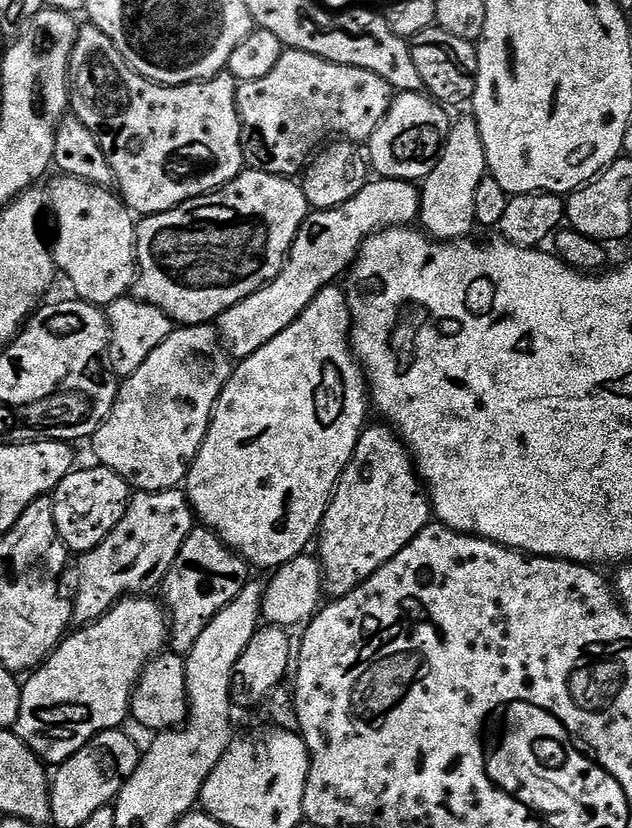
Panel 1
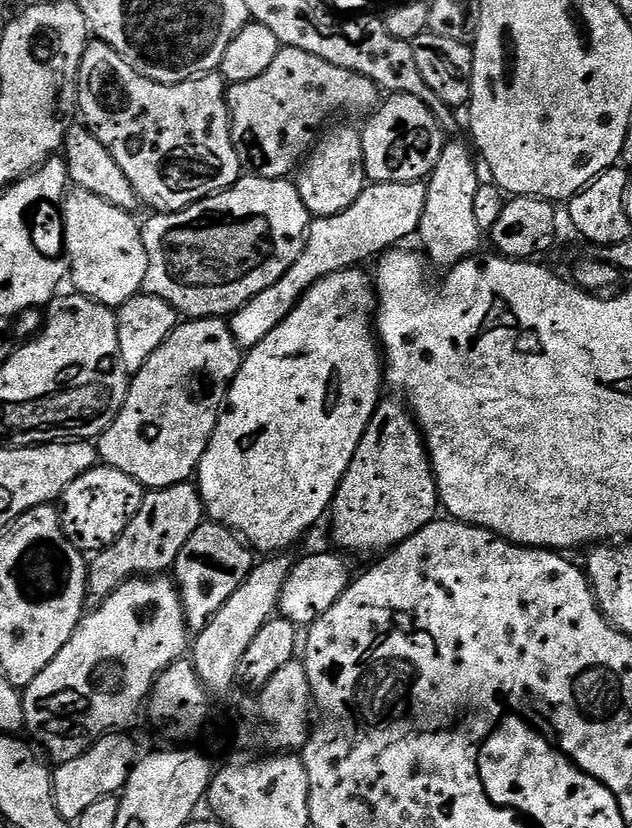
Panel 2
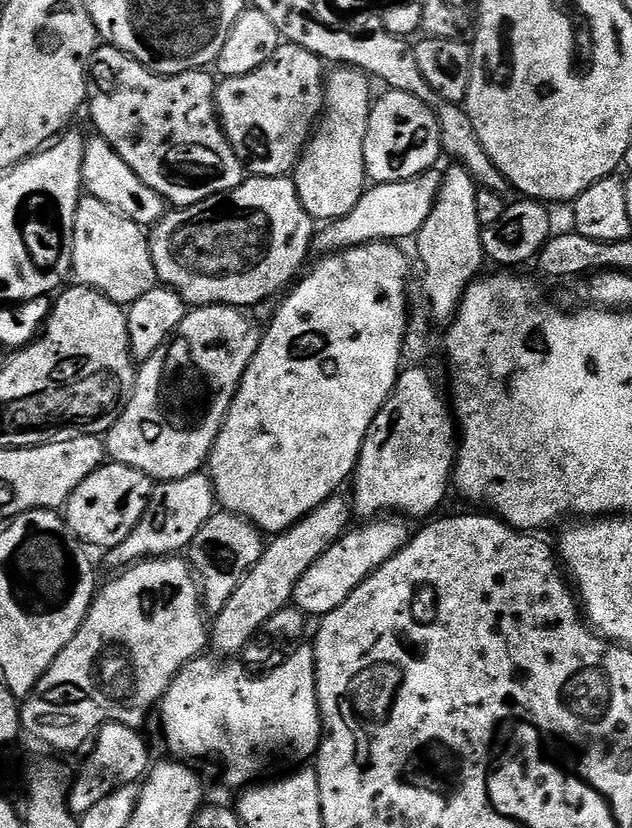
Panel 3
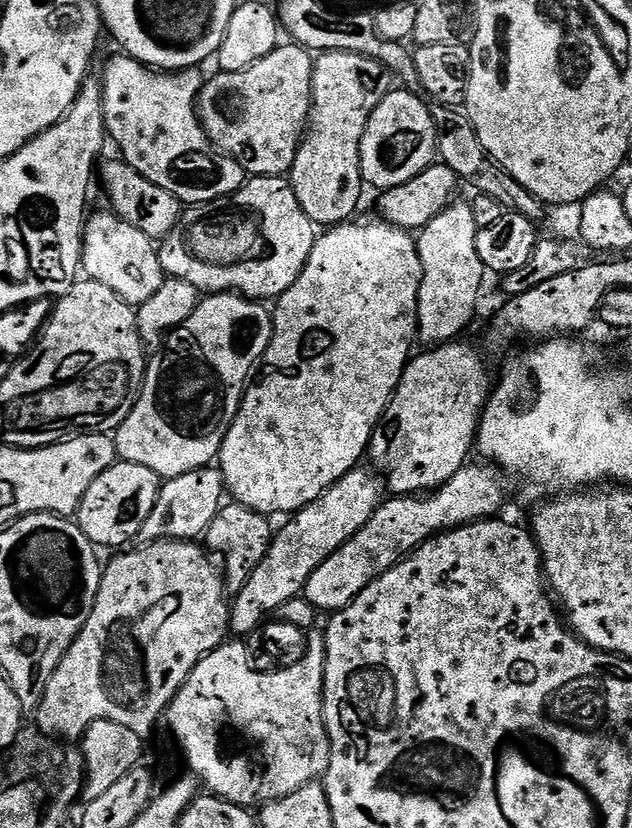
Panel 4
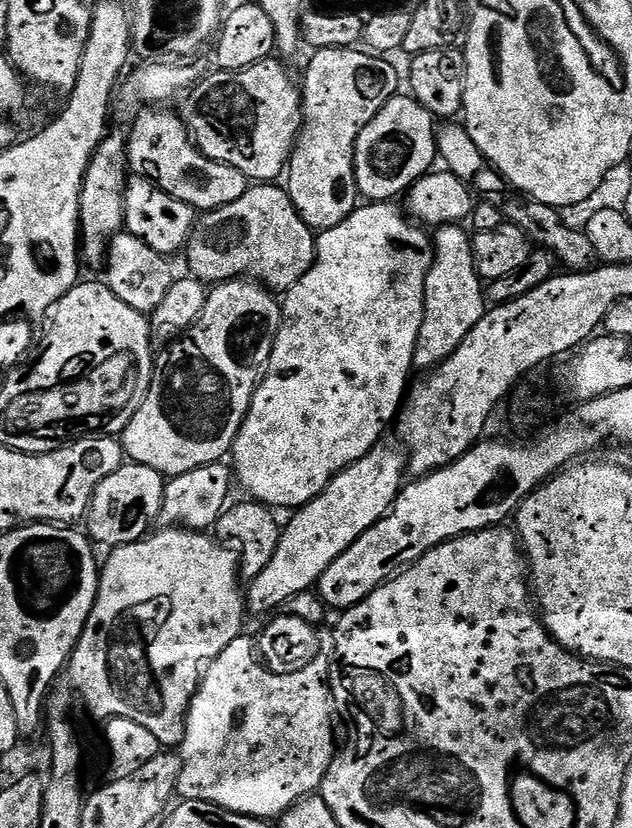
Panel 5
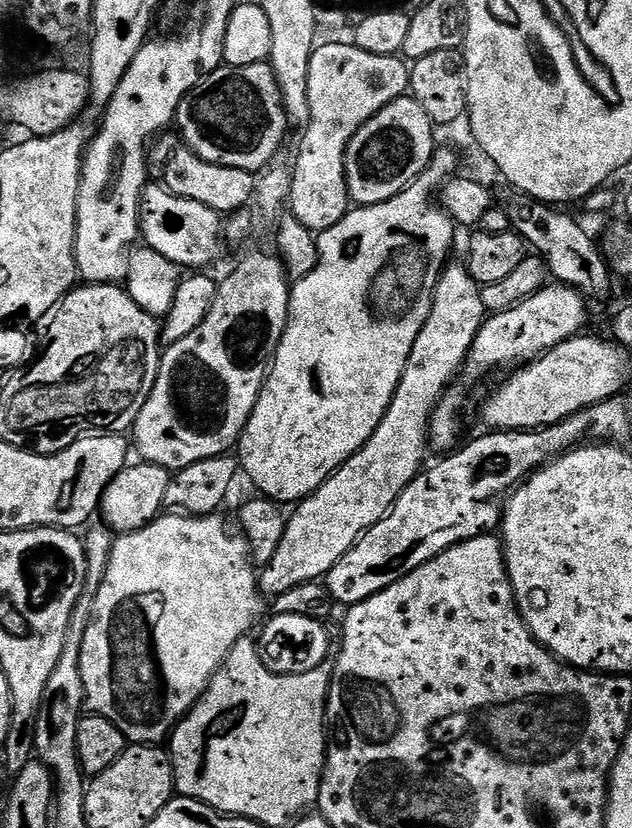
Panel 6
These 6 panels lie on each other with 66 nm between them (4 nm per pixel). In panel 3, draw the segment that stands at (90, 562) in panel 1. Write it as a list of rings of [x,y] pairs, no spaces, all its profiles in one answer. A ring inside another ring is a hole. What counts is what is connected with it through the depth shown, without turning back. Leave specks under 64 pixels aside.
[[[207,474],[161,483],[153,491],[146,514],[142,514],[142,522],[130,530],[130,538],[126,538],[126,542],[111,549],[110,556],[119,566],[131,566],[142,560],[183,553],[217,508],[216,491],[212,489],[212,478]]]

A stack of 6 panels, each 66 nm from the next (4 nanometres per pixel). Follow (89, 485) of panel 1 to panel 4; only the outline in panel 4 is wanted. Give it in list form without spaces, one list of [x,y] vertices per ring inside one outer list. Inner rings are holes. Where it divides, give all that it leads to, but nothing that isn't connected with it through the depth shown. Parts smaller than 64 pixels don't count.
[[[123,462],[111,464],[105,472],[98,474],[98,478],[94,478],[94,482],[90,482],[90,490],[86,490],[74,513],[75,523],[79,524],[89,542],[101,549],[123,549],[139,537],[146,518],[150,518],[150,510],[154,510],[161,483],[162,477],[146,466]]]

